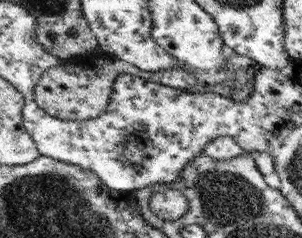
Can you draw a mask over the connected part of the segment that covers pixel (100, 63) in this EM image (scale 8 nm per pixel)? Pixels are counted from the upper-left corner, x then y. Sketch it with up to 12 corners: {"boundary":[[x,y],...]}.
{"boundary":[[103,50],[64,59],[37,85],[53,117],[103,117],[125,73],[184,91],[185,68],[147,72]]}

